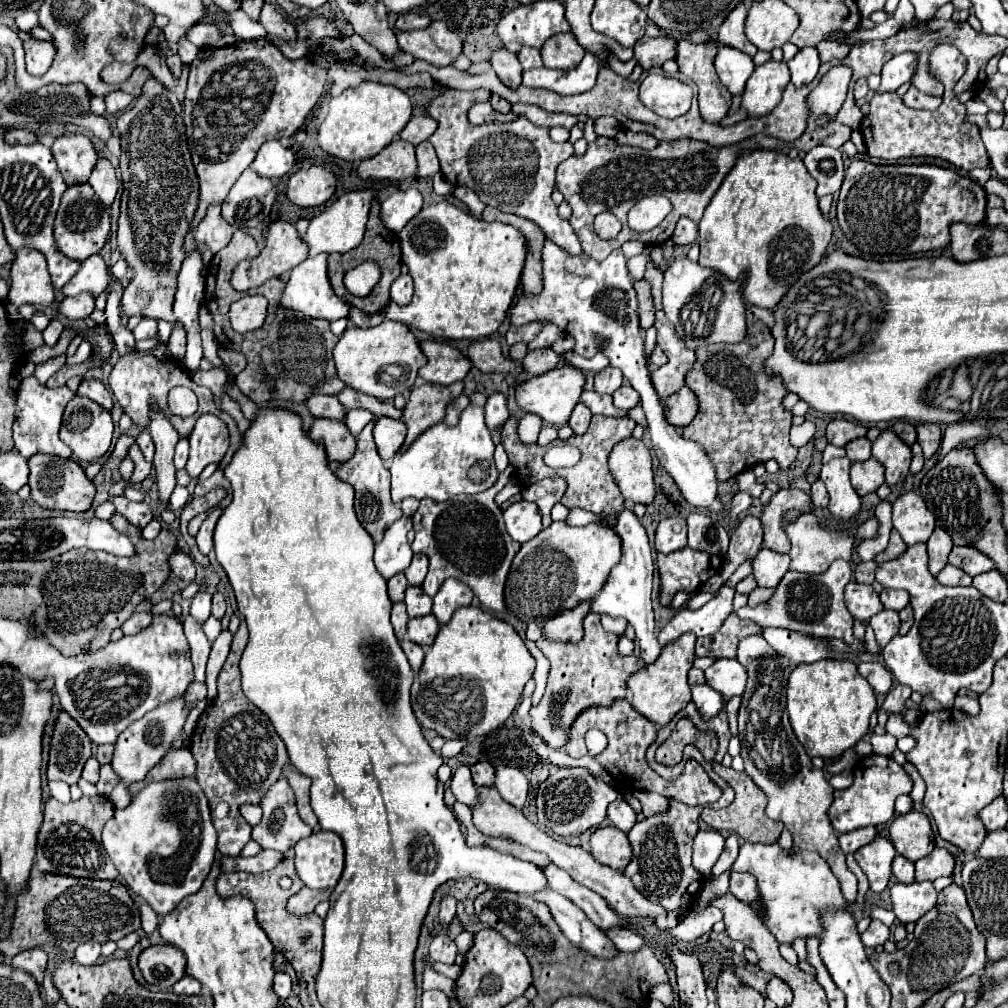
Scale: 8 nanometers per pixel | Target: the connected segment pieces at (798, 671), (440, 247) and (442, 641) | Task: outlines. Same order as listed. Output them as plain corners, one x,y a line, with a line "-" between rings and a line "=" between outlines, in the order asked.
817,660
811,664
799,664
787,682
789,720
797,740
801,740
811,758
835,758
847,748
853,748
855,742
867,734
869,718
875,710
877,702
873,688
849,660
=
437,202
409,220
399,240
403,262
413,276
414,295
407,306
389,302
381,310
385,318
449,340
479,340
499,330
527,258
527,240
515,226
483,222
453,204
=
479,606
459,608
453,614
451,622
441,626
433,646
425,654
419,682
415,682
411,688
415,716
423,728
439,732
445,740
485,736
511,716
513,708
521,700
523,686
533,674
533,668
535,660
511,624
493,616
491,612
485,612

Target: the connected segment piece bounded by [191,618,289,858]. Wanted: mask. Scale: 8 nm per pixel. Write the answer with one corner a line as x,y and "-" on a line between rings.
241,618
241,626
233,636
231,652
217,678
217,698
205,708
191,736
191,752
197,760
197,780
203,788
203,794
209,798
209,808
213,810
219,802
229,804
229,814
225,818
213,816
213,824
219,836
219,852
231,858
241,854
243,846
251,840
253,830
251,824
241,816
239,806
259,804
275,780
281,778
283,764
289,762
285,744
275,732
271,720
255,704
251,704
241,690
239,660
247,638
247,626

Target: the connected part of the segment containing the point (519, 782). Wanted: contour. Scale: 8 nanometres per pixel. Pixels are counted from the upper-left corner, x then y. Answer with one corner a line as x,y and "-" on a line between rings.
497,766
497,776
495,776
495,788
499,790
501,798
515,808
523,808
529,792
529,780
525,774
517,768
511,766

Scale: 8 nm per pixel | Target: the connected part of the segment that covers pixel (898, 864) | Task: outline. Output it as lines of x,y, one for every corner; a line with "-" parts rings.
897,856
893,860
893,874
899,882
903,884
911,884
915,882
915,866
911,860
907,860
905,856

